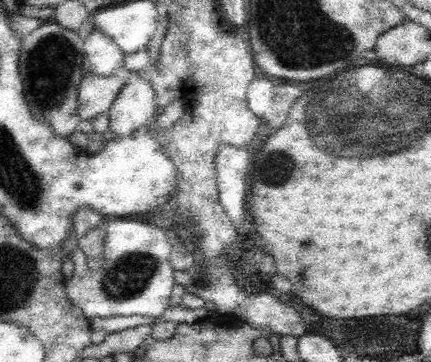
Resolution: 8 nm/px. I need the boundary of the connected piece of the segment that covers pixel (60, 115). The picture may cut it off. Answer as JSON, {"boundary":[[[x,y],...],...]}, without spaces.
{"boundary":[[[56,23],[40,25],[22,37],[18,61],[20,78],[27,95],[27,105],[37,116],[47,120],[61,137],[71,135],[80,119],[78,87],[84,78],[83,42],[76,31]]]}

